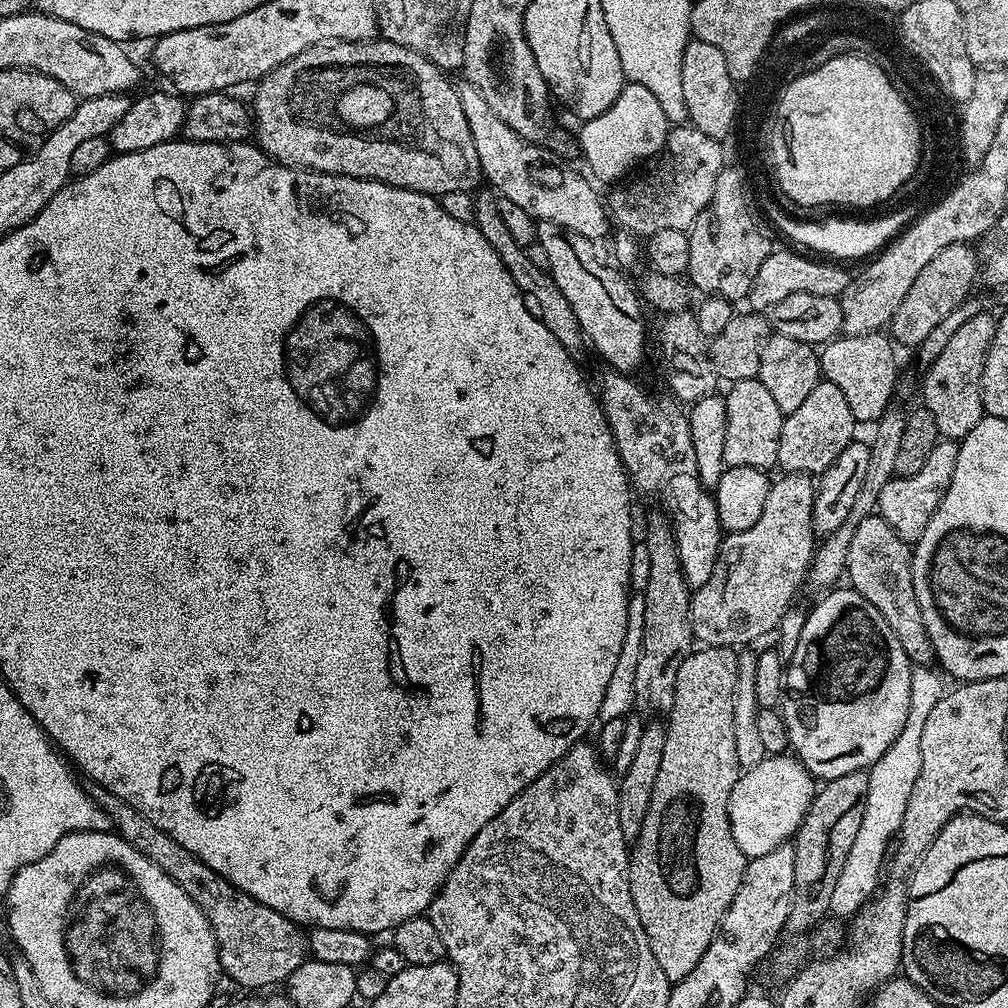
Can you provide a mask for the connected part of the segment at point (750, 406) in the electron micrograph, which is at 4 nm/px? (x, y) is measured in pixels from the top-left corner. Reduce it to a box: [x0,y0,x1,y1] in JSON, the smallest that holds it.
[722,378,785,470]

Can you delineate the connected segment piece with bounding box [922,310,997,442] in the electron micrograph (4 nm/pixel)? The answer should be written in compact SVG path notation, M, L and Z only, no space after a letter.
M980 310L962 322L962 326L958 326L958 330L954 330L951 338L943 344L935 362L927 365L922 404L930 410L930 414L934 414L934 422L943 439L957 442L963 440L986 415L982 406L980 376L984 372L984 354L988 351L988 343L994 338L996 329L997 317L990 315Z

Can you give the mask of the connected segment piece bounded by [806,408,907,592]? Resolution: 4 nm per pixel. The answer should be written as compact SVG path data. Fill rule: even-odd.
M890 408L885 412L883 418L877 421L875 425L874 438L870 440L869 450L869 464L866 466L865 477L862 480L862 487L858 490L858 495L854 498L854 506L851 508L851 513L848 520L834 531L817 547L813 553L811 566L808 569L806 577L806 584L808 588L818 590L817 592L824 592L832 587L835 587L840 579L843 577L847 564L845 562L846 554L849 553L850 541L853 538L854 530L857 528L859 521L875 513L879 505L879 498L886 483L895 477L895 459L898 458L899 443L902 442L902 434L905 433L905 418L907 413L902 410L895 410Z

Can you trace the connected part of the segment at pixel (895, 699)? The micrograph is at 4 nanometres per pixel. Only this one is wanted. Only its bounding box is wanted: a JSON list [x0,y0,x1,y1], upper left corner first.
[782,586,914,782]

